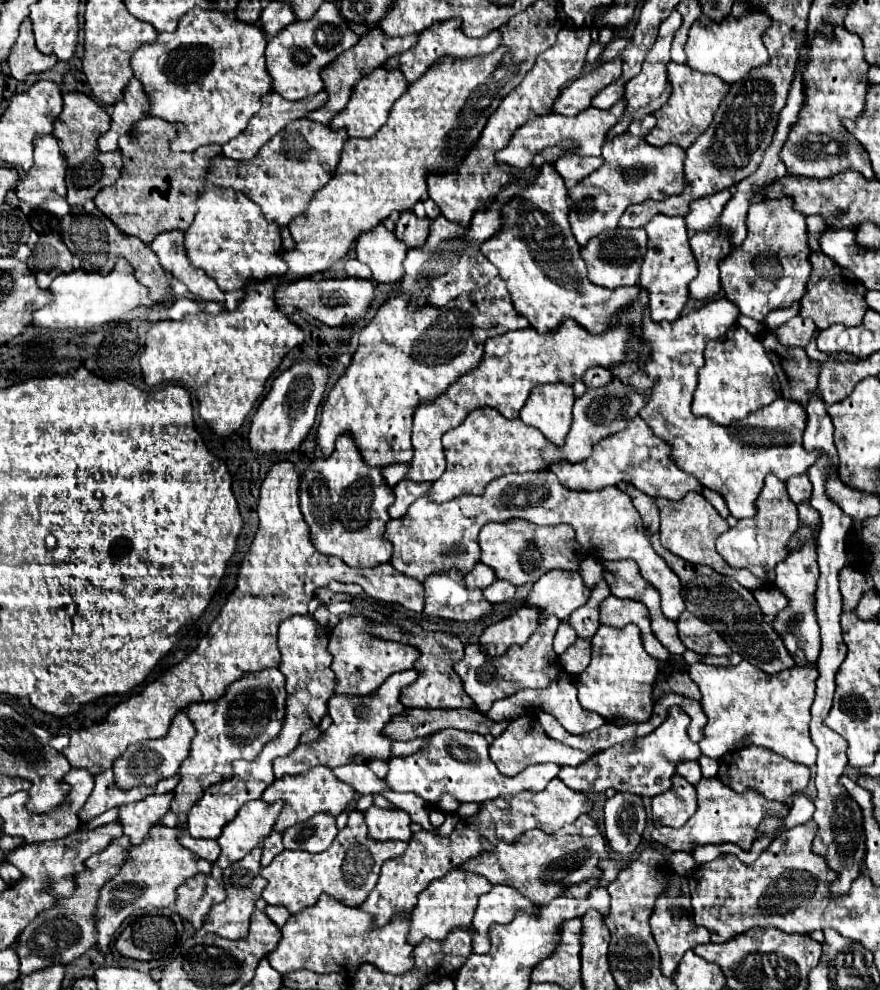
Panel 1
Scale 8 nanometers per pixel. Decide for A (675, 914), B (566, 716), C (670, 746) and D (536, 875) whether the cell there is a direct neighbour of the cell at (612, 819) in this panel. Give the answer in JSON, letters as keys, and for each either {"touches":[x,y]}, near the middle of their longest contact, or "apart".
{"A":"apart","B":"apart","C":{"touches":[630,792]},"D":{"touches":[607,841]}}

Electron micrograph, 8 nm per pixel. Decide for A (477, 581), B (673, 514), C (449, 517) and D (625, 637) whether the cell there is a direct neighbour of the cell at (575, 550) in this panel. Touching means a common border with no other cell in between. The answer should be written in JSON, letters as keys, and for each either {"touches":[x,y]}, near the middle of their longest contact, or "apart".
{"A":{"touches":[490,567]},"B":"apart","C":{"touches":[535,524]},"D":"apart"}

